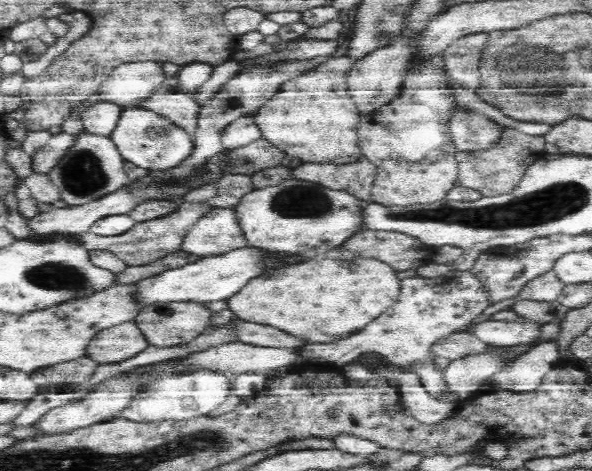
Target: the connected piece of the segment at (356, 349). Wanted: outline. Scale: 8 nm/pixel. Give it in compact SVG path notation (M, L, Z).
M452 269L443 275L435 277L424 277L413 273L404 274L398 302L395 302L395 306L386 310L379 318L376 318L375 322L371 322L361 332L355 332L355 334L351 334L351 336L347 336L347 338L343 338L339 342L333 342L333 344L317 344L315 342L311 346L305 346L303 354L299 352L299 356L301 358L317 358L317 361L324 360L329 365L341 369L345 365L352 364L360 356L359 354L363 354L363 352L378 352L379 354L384 354L393 365L419 375L426 391L435 400L457 402L456 394L450 390L444 374L435 367L433 354L429 348L431 348L431 344L435 340L439 340L439 337L447 336L447 334L459 330L463 324L467 324L475 317L481 316L491 304L491 288L487 287L485 279L479 278L470 271Z

